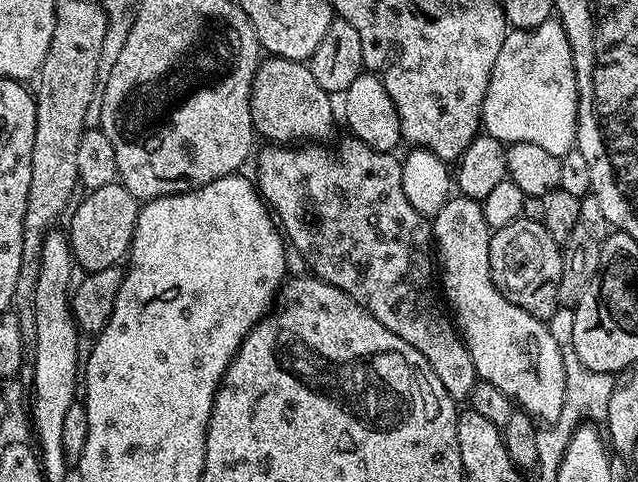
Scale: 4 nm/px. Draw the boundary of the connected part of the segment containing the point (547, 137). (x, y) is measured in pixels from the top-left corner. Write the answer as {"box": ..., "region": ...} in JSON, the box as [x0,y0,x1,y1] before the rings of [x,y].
{"box":[481,19,579,158],"region":[[[548,19],[532,29],[511,29],[485,91],[481,125],[486,136],[507,145],[533,143],[561,158],[576,148],[578,119],[579,92],[563,22]]]}

